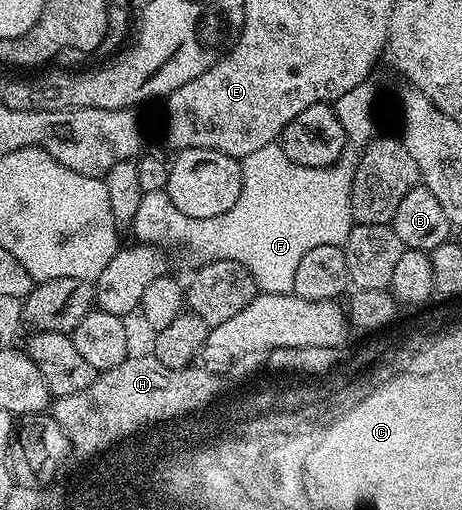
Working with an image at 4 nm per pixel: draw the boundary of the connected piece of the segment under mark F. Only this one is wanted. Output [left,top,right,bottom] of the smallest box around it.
[131,81,377,294]

